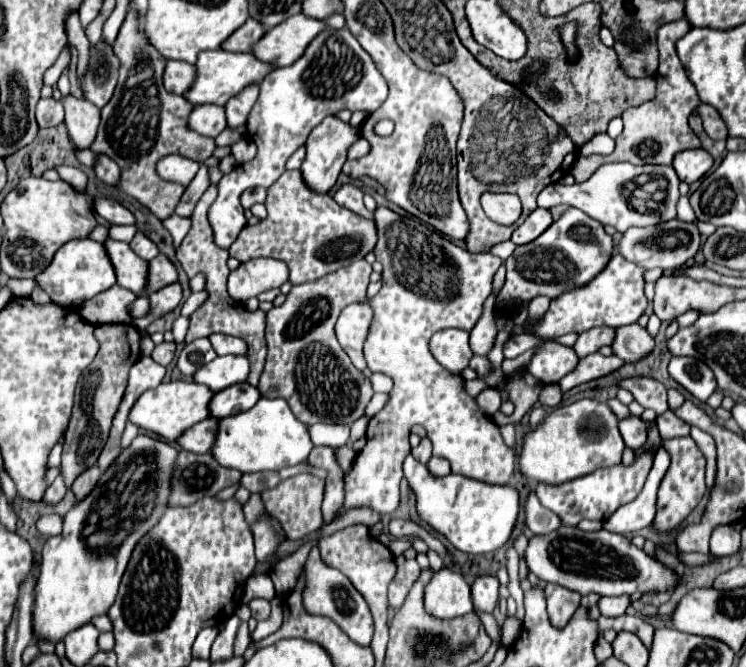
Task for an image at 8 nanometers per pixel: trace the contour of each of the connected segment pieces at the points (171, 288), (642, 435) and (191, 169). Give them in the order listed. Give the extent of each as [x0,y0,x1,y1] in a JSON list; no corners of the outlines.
[[133,282,183,328],[619,416,647,452],[157,156,199,186]]

